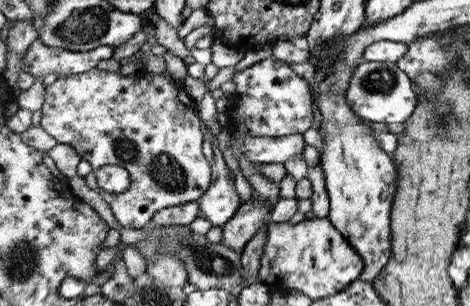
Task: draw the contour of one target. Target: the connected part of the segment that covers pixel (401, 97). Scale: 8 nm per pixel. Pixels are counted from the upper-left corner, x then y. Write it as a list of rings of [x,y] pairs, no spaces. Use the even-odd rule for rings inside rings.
[[[360,62],[347,88],[348,105],[363,120],[371,123],[404,122],[411,118],[419,103],[416,84],[393,62]]]

